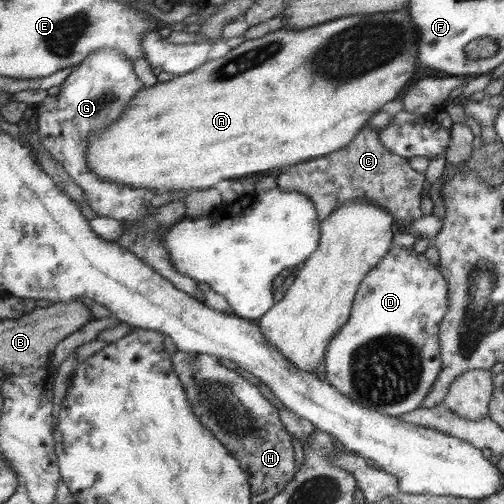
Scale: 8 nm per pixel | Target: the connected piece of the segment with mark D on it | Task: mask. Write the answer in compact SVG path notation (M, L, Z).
M392 245L388 250L387 257L383 259L359 284L359 290L355 294L354 304L351 306L351 318L346 327L342 327L342 331L332 339L327 354L325 355L325 380L331 383L336 390L344 392L348 398L355 399L362 406L370 407L376 412L388 416L398 416L407 412L412 412L420 408L427 394L430 392L430 384L434 386L438 375L443 367L441 359L440 343L438 341L438 331L440 331L440 322L449 309L449 286L444 274L440 273L439 267L434 267L426 258L425 254L416 254L413 247L401 247L400 245Z

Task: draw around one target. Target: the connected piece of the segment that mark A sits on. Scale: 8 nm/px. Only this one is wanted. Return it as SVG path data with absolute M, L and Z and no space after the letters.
M407 9L380 11L374 14L348 15L348 18L335 18L324 24L302 29L283 26L276 31L267 31L265 35L256 39L246 39L239 46L232 48L225 56L207 61L190 73L174 77L170 81L157 83L154 86L145 87L140 93L137 93L140 94L140 98L136 98L136 102L132 102L130 112L128 112L128 116L132 116L132 118L122 118L120 122L111 124L102 132L93 134L91 148L89 148L88 153L91 169L110 182L140 187L140 190L155 193L165 188L169 191L178 192L183 190L206 190L214 187L214 184L218 184L220 180L234 181L240 176L258 174L258 172L266 172L266 170L282 168L282 166L290 167L294 166L294 164L335 153L337 150L350 145L361 130L366 127L371 117L375 116L386 102L392 102L402 94L406 84L416 74L416 54L419 54L418 29Z

